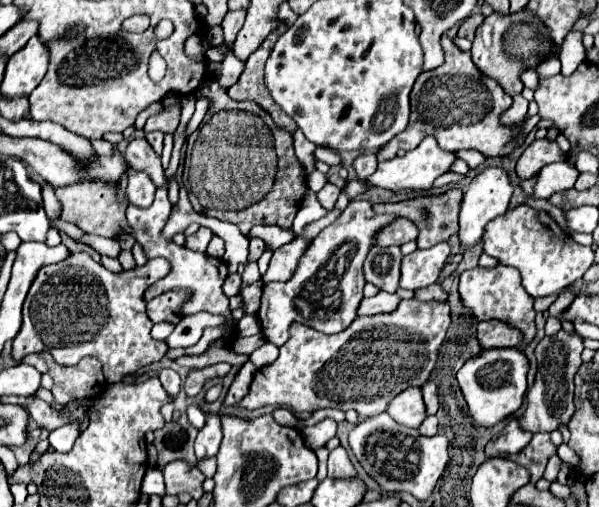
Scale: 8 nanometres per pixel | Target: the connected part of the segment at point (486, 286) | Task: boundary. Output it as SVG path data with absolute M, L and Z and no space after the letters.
M474 267L470 271L462 271L460 273L460 285L458 285L458 293L460 293L460 301L464 307L468 307L470 315L476 321L490 321L490 319L498 319L504 321L508 325L512 325L514 329L522 331L522 347L526 347L534 335L536 335L536 327L534 327L534 319L536 319L536 311L532 307L534 299L528 297L526 289L522 287L520 281L520 273L512 267Z

